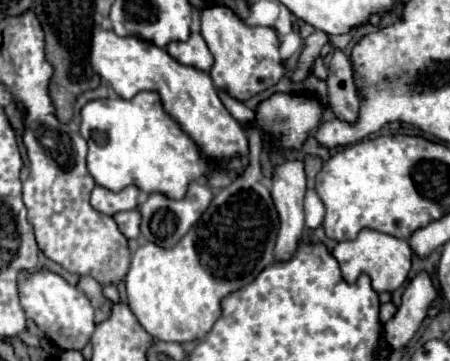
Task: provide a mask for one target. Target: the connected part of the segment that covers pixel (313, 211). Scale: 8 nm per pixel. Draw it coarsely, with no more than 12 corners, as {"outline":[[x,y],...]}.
{"outline":[[314,190],[306,192],[304,216],[308,228],[324,220],[324,204]]}

